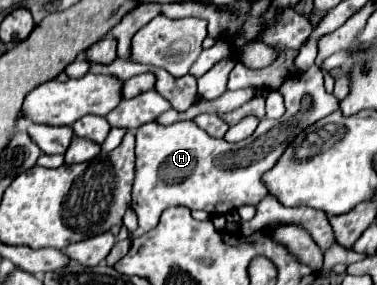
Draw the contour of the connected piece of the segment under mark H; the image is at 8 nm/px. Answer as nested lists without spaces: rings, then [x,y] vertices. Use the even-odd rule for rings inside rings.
[[[317,65],[287,79],[281,87],[281,95],[285,97],[285,115],[279,119],[263,119],[253,135],[239,143],[215,139],[199,129],[195,121],[177,121],[171,125],[147,123],[139,127],[131,203],[131,208],[139,217],[139,227],[131,233],[131,239],[151,231],[167,207],[183,205],[191,211],[203,209],[209,215],[225,215],[241,205],[257,205],[267,195],[261,175],[277,163],[285,147],[305,127],[339,109],[337,97],[325,91],[323,71]]]

